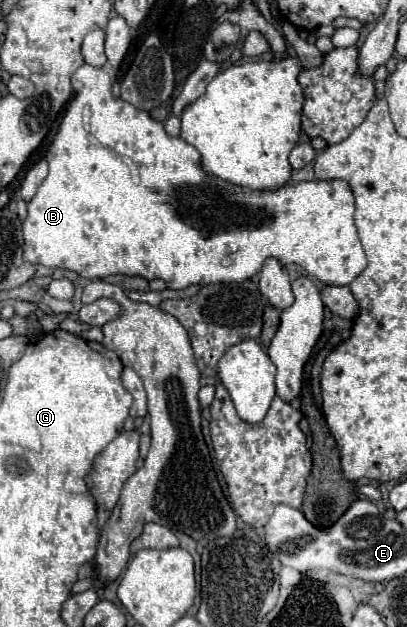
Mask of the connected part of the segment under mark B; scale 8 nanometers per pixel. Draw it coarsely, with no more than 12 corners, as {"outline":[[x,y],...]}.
{"outline":[[82,65],[24,259],[350,285],[346,181],[232,185]]}

